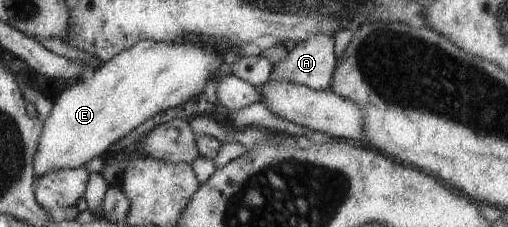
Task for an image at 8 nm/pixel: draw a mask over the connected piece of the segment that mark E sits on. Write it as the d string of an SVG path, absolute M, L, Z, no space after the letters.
M144 39L121 50L88 75L82 76L76 84L56 94L56 98L52 100L52 108L42 120L43 129L33 154L35 179L48 171L82 167L94 156L104 157L108 154L107 148L112 142L125 136L146 119L200 94L206 82L215 78L221 70L219 64L225 65L221 62L220 55L206 43L201 45L189 41L173 44L172 41L156 42Z

